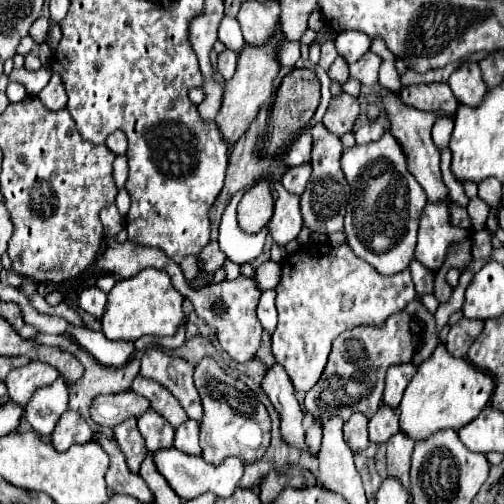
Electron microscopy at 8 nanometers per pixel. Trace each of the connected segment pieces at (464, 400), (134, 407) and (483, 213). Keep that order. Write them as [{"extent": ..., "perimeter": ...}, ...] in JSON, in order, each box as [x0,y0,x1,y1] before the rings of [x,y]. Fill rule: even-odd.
[{"extent":[398,345,494,441],"perimeter":[[[438,345],[432,357],[418,365],[416,375],[412,377],[408,389],[404,391],[402,403],[398,407],[400,429],[412,441],[424,441],[432,433],[444,429],[458,431],[460,427],[468,425],[468,421],[480,415],[480,411],[486,407],[492,395],[492,389],[494,383],[484,371],[478,371],[464,359],[452,357],[444,345]]]},{"extent":[90,391,150,427],"perimeter":[[[132,391],[112,393],[112,395],[98,395],[90,407],[90,419],[102,427],[116,427],[118,423],[140,417],[150,409],[148,399],[140,397]]]},{"extent":[468,199,490,231],"perimeter":[[[472,199],[468,203],[468,213],[470,213],[470,219],[472,219],[472,229],[474,231],[480,231],[480,229],[486,229],[486,219],[488,219],[488,213],[490,213],[490,207],[480,199]]]}]

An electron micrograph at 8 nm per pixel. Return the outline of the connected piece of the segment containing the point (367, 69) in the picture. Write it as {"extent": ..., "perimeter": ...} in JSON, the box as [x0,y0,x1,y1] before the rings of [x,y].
{"extent":[348,51,380,85],"perimeter":[[[368,51],[360,61],[354,65],[348,65],[350,77],[358,79],[362,85],[376,85],[378,83],[378,69],[380,69],[380,57]]]}

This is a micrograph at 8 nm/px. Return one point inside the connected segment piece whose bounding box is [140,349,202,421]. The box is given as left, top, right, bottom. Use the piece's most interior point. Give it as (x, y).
(175, 374)

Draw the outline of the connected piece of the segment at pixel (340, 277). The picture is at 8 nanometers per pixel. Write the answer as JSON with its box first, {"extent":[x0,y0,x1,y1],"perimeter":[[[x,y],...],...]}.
{"extent":[272,243,416,393],"perimeter":[[[328,243],[302,245],[298,251],[288,255],[282,261],[282,275],[276,285],[276,293],[278,293],[276,295],[278,325],[272,333],[272,353],[276,363],[280,363],[286,369],[294,389],[302,393],[310,391],[318,383],[326,367],[332,341],[342,331],[358,325],[382,327],[390,315],[402,311],[416,297],[416,289],[408,269],[394,277],[382,277],[374,267],[370,267],[366,261],[356,257],[348,245],[332,247]]]}

